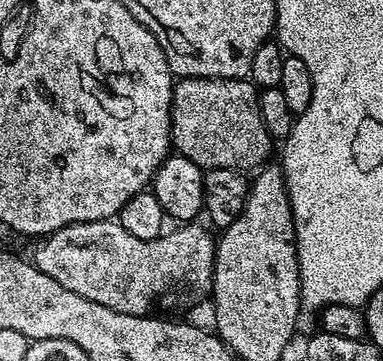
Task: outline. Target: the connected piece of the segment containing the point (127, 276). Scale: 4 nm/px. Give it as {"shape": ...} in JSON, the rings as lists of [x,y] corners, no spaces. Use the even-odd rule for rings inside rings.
{"shape":[[[106,220],[103,222],[80,222],[79,224],[71,224],[59,228],[54,234],[46,234],[40,239],[41,242],[37,246],[37,251],[31,255],[33,265],[39,268],[39,272],[47,272],[47,276],[51,276],[51,280],[59,280],[59,284],[63,284],[63,288],[71,288],[71,292],[79,292],[79,296],[87,296],[87,300],[95,300],[95,304],[103,304],[103,308],[115,308],[115,312],[123,312],[124,314],[140,314],[148,315],[149,310],[164,294],[173,293],[179,301],[185,302],[188,298],[193,298],[196,294],[208,295],[213,288],[213,261],[217,255],[217,243],[214,235],[209,235],[203,227],[198,224],[181,224],[176,228],[170,229],[168,232],[162,233],[160,238],[144,242],[143,240],[135,240],[135,236],[131,236],[131,232],[127,232],[127,228],[123,228],[120,221]]]}

